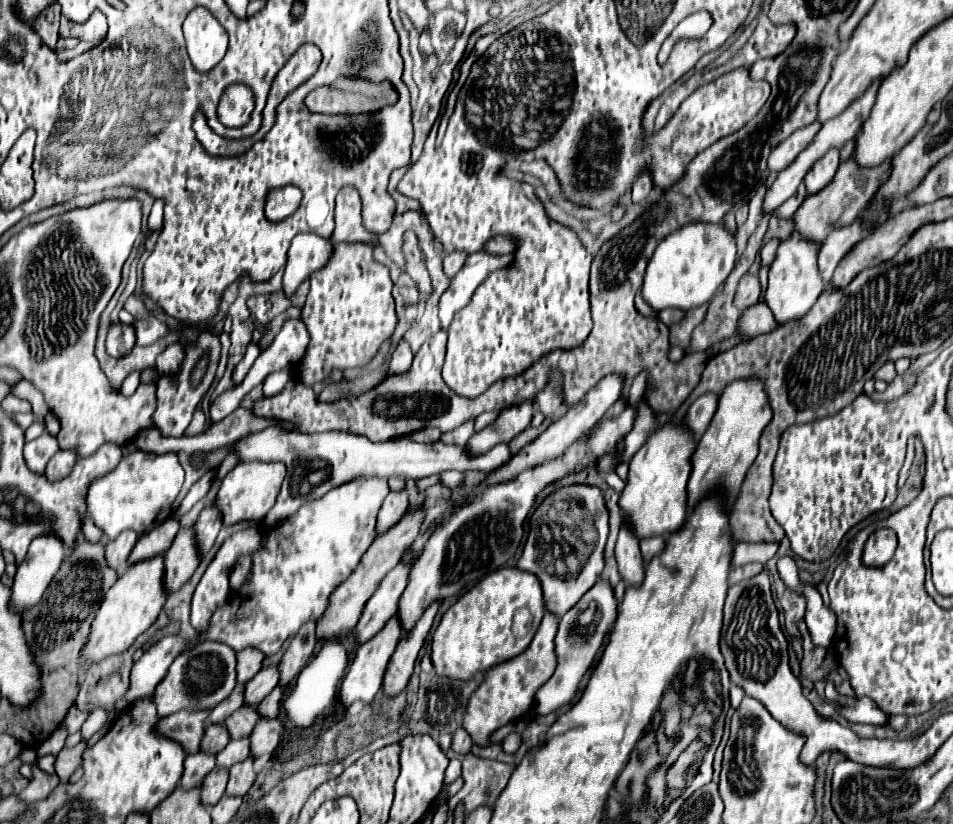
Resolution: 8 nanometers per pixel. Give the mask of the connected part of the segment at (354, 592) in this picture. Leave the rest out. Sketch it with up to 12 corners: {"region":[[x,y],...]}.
{"region":[[424,507],[380,533],[332,593],[318,639],[356,627],[366,601],[420,535]]}

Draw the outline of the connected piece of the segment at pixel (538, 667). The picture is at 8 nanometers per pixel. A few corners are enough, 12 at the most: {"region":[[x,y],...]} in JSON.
{"region":[[558,617],[486,671],[462,727],[476,745],[532,709],[556,669]]}

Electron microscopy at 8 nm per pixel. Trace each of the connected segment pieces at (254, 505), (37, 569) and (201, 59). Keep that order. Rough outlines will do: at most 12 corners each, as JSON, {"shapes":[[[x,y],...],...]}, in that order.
{"shapes":[[[240,461],[216,505],[224,525],[262,519],[284,481],[282,463]],[[56,533],[36,537],[18,565],[12,605],[32,607],[64,561]],[[204,7],[184,21],[192,65],[214,69],[228,49],[228,33]]]}

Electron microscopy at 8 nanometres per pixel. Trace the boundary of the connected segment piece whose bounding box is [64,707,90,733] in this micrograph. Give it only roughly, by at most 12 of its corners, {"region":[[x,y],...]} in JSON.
{"region":[[70,709],[64,723],[70,733],[80,731],[90,713]]}

